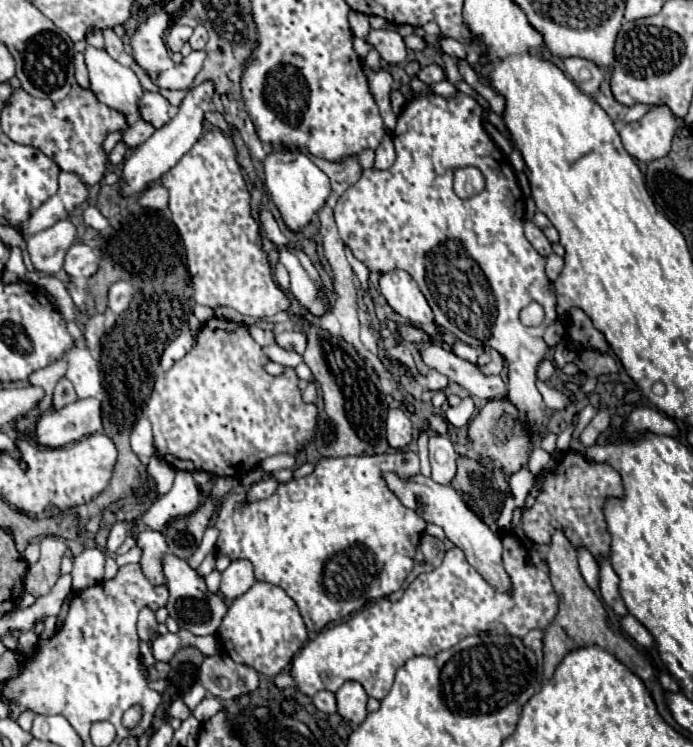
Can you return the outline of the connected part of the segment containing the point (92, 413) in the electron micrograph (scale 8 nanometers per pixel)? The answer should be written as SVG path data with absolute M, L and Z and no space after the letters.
M86 398L66 404L60 410L46 410L36 426L38 444L58 448L70 442L78 442L86 434L102 432L100 400Z

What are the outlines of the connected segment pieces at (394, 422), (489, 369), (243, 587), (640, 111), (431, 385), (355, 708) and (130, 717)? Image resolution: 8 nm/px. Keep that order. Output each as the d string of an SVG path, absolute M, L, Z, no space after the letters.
M392 408L392 410L388 412L386 432L388 432L388 444L390 444L394 450L406 448L406 444L412 440L412 422L410 422L410 418L406 416L404 410Z
M494 352L494 358L488 366L482 366L480 368L484 374L500 374L504 370L504 360L502 360L502 354L500 352Z
M232 560L230 566L222 572L222 582L220 582L220 594L226 600L234 600L242 596L254 582L252 578L252 564L248 560Z
M636 104L636 106L630 106L624 114L624 124L630 124L630 122L636 122L640 120L646 112L650 110L650 106L644 106L644 104Z
M430 370L426 375L427 386L429 390L438 391L449 385L449 380L446 376L440 374L436 370Z
M348 680L342 684L342 688L338 688L336 702L338 702L338 714L354 724L362 724L362 720L368 714L366 712L368 694L364 692L362 684L354 680Z
M133 706L123 714L122 723L126 728L134 728L141 720L141 717L142 709L140 706Z

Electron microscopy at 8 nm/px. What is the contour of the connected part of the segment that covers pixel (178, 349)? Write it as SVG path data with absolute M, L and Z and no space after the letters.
M182 332L178 338L174 338L174 340L164 348L164 352L162 352L162 356L160 356L160 370L170 370L172 364L174 364L176 360L180 360L180 358L192 348L194 340L194 336L188 333L186 334L186 332Z

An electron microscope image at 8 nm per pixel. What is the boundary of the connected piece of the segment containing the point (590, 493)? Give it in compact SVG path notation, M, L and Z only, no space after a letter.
M576 450L556 454L556 468L542 474L544 484L536 496L536 502L524 512L524 534L536 542L542 550L548 548L556 530L562 530L574 548L588 548L596 560L610 558L610 532L606 528L604 504L608 498L622 498L624 486L620 472L610 464L590 462Z

